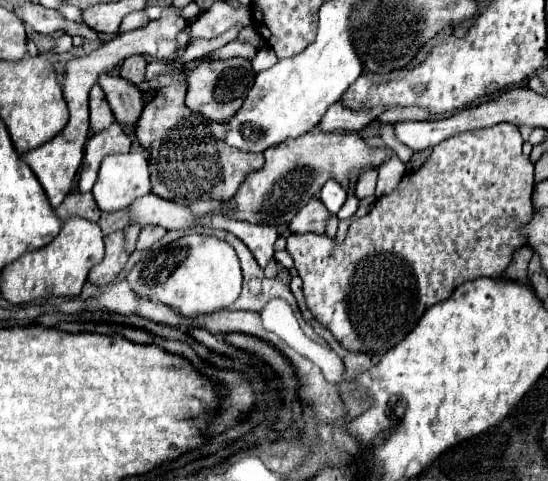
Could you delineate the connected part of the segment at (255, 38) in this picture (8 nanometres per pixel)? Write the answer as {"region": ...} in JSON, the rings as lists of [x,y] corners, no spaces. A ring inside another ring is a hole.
{"region":[[[244,27],[244,29],[240,31],[238,39],[240,39],[240,41],[246,41],[246,43],[250,43],[250,45],[254,45],[256,49],[260,49],[260,47],[264,45],[264,41],[262,41],[260,33],[258,33],[254,27]]]}

